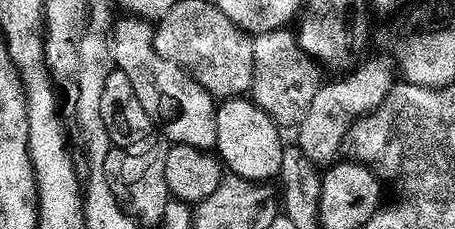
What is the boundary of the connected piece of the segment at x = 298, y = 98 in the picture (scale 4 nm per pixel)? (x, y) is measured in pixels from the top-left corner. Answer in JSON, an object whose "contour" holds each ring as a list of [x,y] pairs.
{"contour":[[[275,30],[266,34],[255,35],[254,62],[256,71],[252,74],[250,97],[257,106],[263,108],[281,128],[299,127],[310,112],[310,103],[314,101],[314,92],[322,85],[321,67],[315,58],[300,47],[297,35],[284,30]]]}

